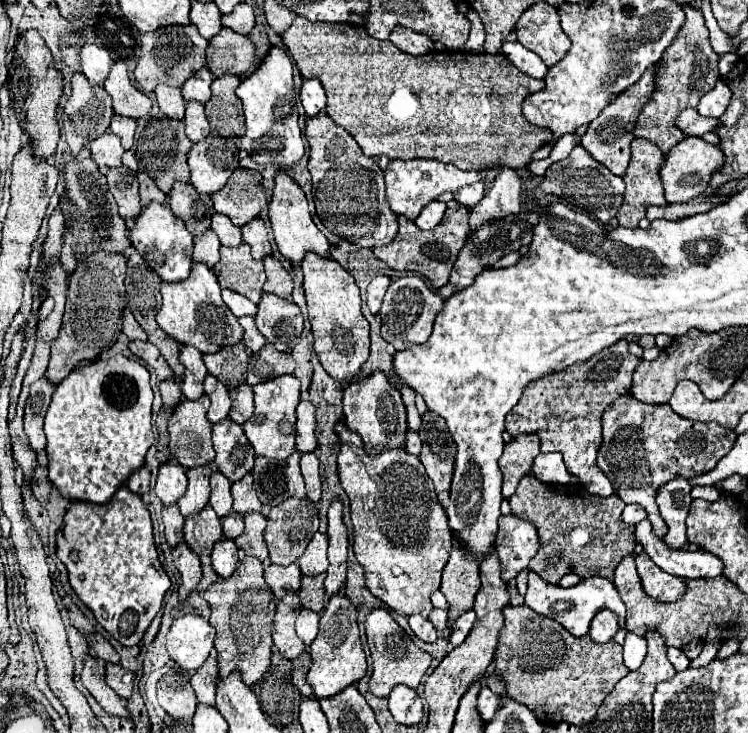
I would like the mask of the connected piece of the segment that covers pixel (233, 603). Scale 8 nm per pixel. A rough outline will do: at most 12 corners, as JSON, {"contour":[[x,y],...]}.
{"contour":[[241,557],[205,591],[219,677],[271,665],[275,595]]}

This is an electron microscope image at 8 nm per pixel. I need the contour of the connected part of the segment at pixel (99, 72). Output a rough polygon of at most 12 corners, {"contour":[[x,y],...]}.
{"contour":[[85,45],[79,59],[89,83],[103,85],[111,65],[109,53]]}

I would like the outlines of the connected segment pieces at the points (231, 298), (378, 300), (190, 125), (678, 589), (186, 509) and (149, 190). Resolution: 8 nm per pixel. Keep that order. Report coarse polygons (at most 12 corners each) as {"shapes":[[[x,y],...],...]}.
{"shapes":[[[223,289],[223,301],[235,317],[255,317],[257,305],[247,297]],[[377,275],[367,285],[367,305],[371,313],[379,313],[391,279]],[[187,103],[185,135],[199,143],[209,135],[205,107]],[[645,551],[637,573],[651,599],[673,603],[685,595],[687,579],[665,573]],[[211,465],[187,471],[189,487],[181,497],[183,517],[209,503]],[[139,173],[141,205],[165,203],[167,195],[157,189],[153,179]]]}

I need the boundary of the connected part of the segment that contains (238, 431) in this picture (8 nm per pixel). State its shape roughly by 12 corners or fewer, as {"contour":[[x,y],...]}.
{"contour":[[231,419],[213,425],[215,465],[241,481],[255,463],[243,427]]}

